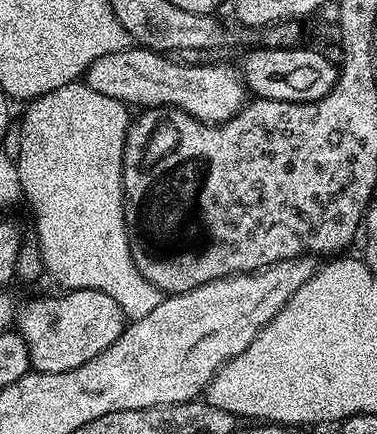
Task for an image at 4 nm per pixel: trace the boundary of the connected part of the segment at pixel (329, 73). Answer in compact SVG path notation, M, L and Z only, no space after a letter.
M252 47L244 57L242 76L245 86L252 89L257 98L265 97L271 101L317 101L336 86L338 66L330 63L326 55L319 48L304 49L293 47L290 49L270 49L267 47Z

